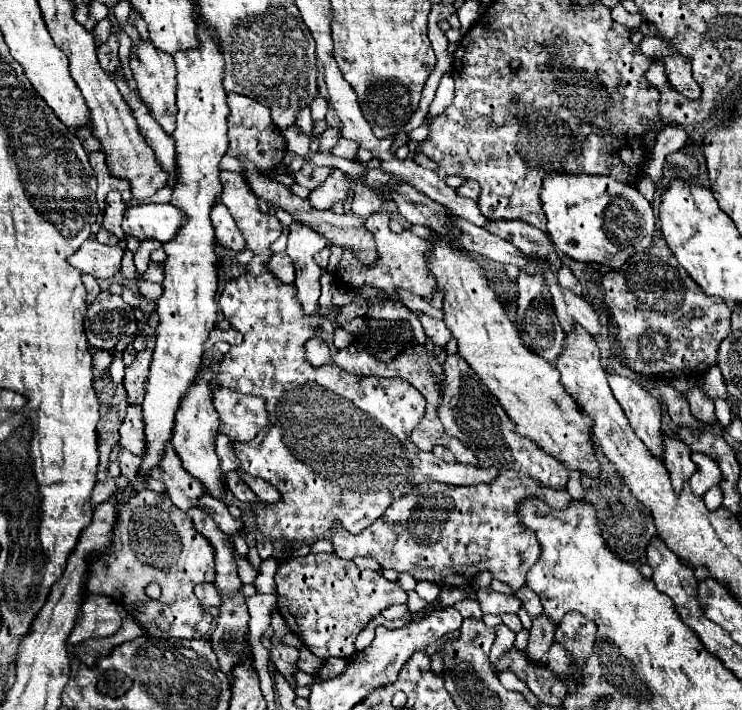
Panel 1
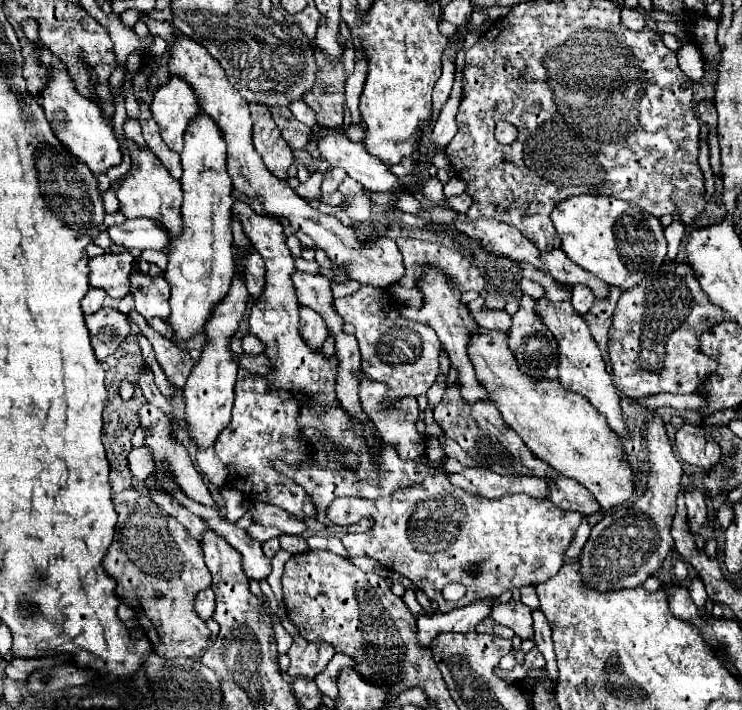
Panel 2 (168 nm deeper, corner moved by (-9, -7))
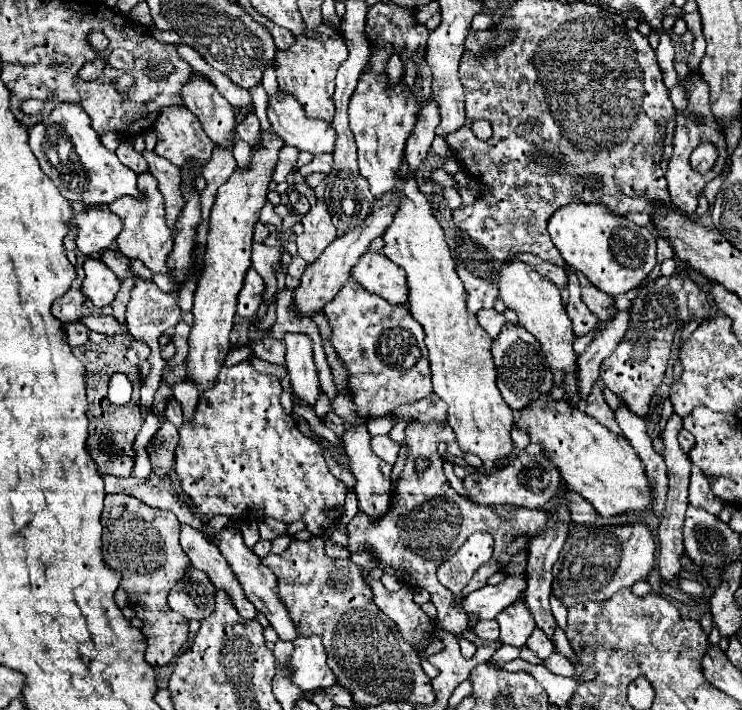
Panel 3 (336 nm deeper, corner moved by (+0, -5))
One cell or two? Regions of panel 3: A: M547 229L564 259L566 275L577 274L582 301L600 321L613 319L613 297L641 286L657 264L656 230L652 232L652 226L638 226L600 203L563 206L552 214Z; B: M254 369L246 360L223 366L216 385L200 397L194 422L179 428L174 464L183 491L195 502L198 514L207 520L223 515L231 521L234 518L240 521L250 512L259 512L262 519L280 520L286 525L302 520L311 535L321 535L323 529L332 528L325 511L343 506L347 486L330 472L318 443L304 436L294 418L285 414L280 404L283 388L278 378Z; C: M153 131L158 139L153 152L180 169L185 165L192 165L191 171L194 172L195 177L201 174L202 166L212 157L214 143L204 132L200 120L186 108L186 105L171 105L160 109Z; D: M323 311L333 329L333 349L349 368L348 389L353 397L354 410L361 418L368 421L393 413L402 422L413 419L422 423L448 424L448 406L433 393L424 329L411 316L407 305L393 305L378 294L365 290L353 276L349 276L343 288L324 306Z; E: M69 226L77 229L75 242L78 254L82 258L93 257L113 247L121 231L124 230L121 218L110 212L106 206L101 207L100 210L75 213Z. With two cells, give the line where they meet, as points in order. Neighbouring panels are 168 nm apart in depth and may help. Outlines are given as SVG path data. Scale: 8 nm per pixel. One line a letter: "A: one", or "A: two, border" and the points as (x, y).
A: two, border (565, 265), (569, 265), (574, 270), (582, 273), (597, 288), (612, 297)
B: one
C: one
D: two, border (432, 393), (413, 402), (401, 404), (393, 412)
E: one

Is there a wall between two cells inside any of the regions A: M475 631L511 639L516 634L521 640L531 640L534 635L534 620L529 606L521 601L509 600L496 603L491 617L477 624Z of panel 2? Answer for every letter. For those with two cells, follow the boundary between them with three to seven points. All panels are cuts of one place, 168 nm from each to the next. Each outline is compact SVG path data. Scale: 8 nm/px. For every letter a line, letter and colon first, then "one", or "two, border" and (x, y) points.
A: two, border (491, 617), (494, 621), (509, 627), (515, 633)

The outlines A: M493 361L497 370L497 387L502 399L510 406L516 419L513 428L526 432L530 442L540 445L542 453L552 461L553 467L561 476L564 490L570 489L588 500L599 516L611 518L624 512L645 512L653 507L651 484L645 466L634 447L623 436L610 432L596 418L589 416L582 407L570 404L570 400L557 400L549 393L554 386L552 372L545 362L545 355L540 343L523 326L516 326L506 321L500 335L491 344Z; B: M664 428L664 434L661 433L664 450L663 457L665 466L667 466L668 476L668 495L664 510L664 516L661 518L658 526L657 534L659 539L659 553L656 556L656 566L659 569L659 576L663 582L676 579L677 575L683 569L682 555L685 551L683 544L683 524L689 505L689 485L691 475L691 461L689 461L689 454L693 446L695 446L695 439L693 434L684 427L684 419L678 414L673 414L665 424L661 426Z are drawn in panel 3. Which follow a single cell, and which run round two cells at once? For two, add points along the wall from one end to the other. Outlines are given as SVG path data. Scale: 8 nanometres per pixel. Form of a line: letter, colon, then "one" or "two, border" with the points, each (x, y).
A: two, border (548, 393), (532, 400), (516, 414)
B: two, border (683, 426), (677, 433), (676, 439), (680, 449), (688, 456)

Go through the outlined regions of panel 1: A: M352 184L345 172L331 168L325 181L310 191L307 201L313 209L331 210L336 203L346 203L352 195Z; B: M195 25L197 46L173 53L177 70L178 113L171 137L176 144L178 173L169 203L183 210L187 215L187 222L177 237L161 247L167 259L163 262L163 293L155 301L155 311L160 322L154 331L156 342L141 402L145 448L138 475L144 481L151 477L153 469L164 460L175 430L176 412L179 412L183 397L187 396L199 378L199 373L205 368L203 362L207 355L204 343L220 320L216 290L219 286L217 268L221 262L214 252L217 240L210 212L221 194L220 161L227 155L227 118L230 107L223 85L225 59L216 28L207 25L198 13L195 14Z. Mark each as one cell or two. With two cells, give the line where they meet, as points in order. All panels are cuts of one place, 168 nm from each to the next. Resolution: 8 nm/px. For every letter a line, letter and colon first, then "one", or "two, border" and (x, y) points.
A: one
B: one

